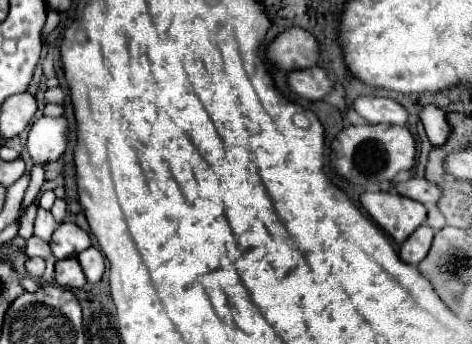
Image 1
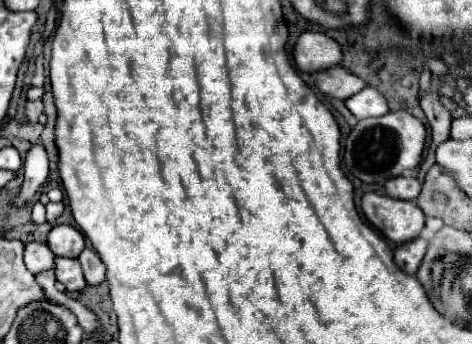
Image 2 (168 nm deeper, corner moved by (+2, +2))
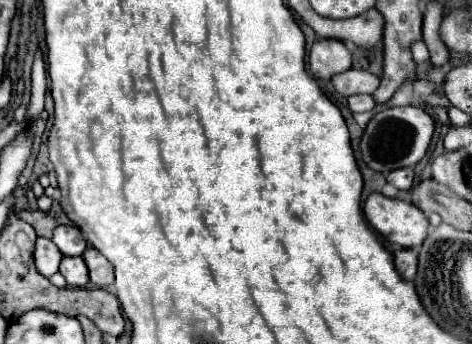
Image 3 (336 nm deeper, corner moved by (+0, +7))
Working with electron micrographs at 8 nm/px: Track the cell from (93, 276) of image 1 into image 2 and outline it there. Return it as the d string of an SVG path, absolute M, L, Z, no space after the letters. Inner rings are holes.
M84 249L78 259L82 263L82 271L84 271L84 277L86 277L86 283L88 285L98 285L98 283L104 281L106 269L104 269L102 259L96 255L96 251Z

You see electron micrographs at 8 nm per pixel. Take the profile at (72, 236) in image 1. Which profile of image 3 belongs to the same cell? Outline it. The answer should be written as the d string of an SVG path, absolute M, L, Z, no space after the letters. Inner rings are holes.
M58 226L52 240L64 256L82 256L82 252L88 248L82 232L76 226Z

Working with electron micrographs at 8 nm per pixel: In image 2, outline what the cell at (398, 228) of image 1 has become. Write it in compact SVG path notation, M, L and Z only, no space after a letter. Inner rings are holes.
M364 193L362 211L366 219L386 239L398 245L416 239L424 227L424 213L416 205L416 201L392 199L378 193Z

